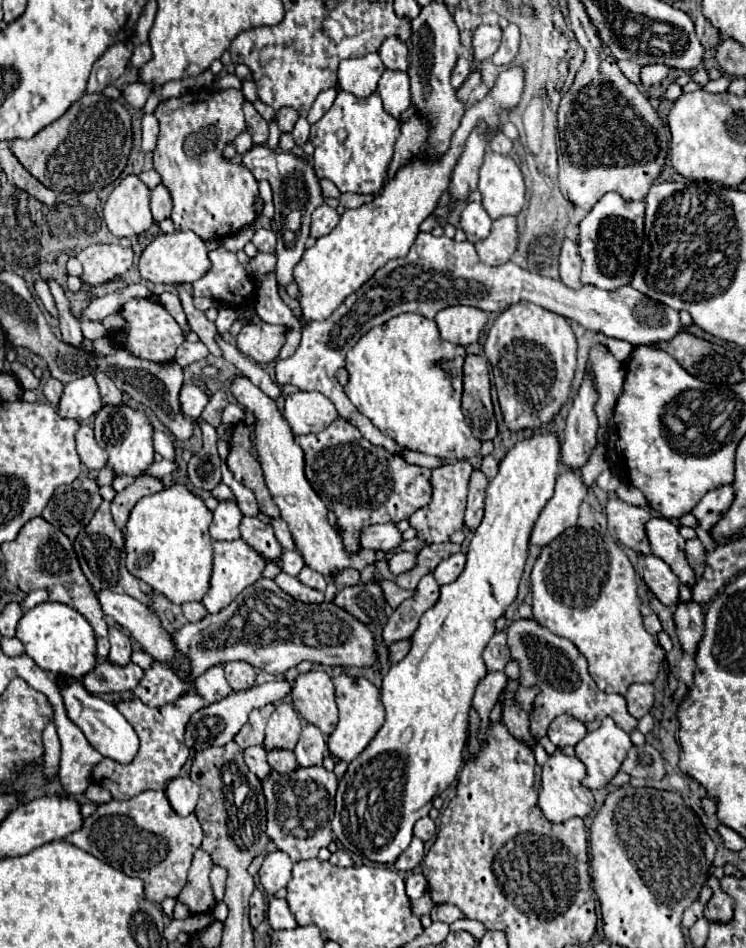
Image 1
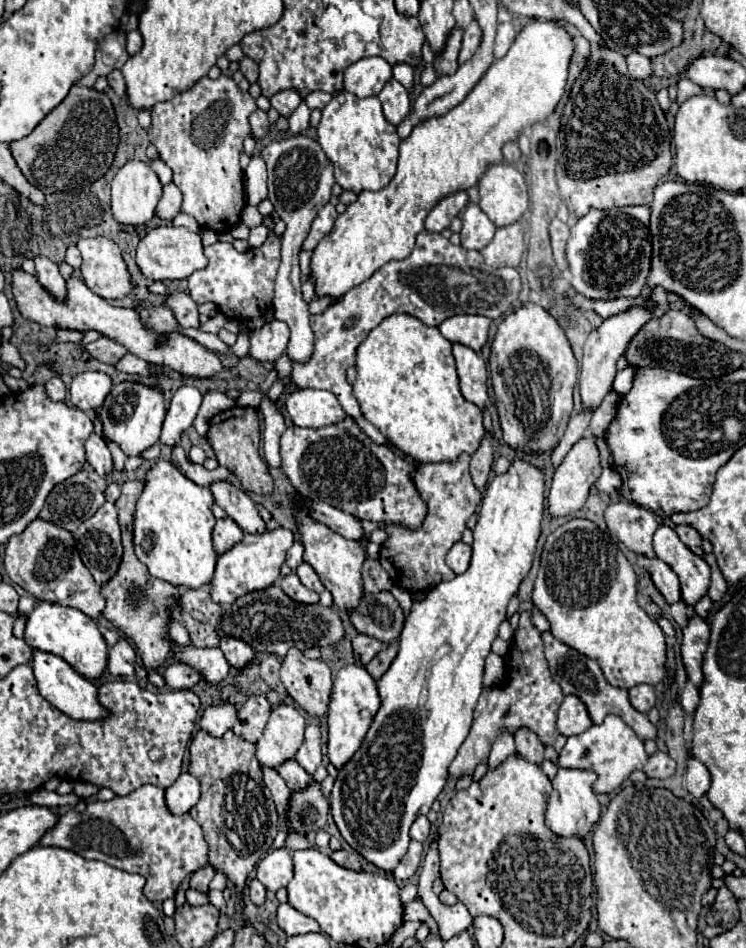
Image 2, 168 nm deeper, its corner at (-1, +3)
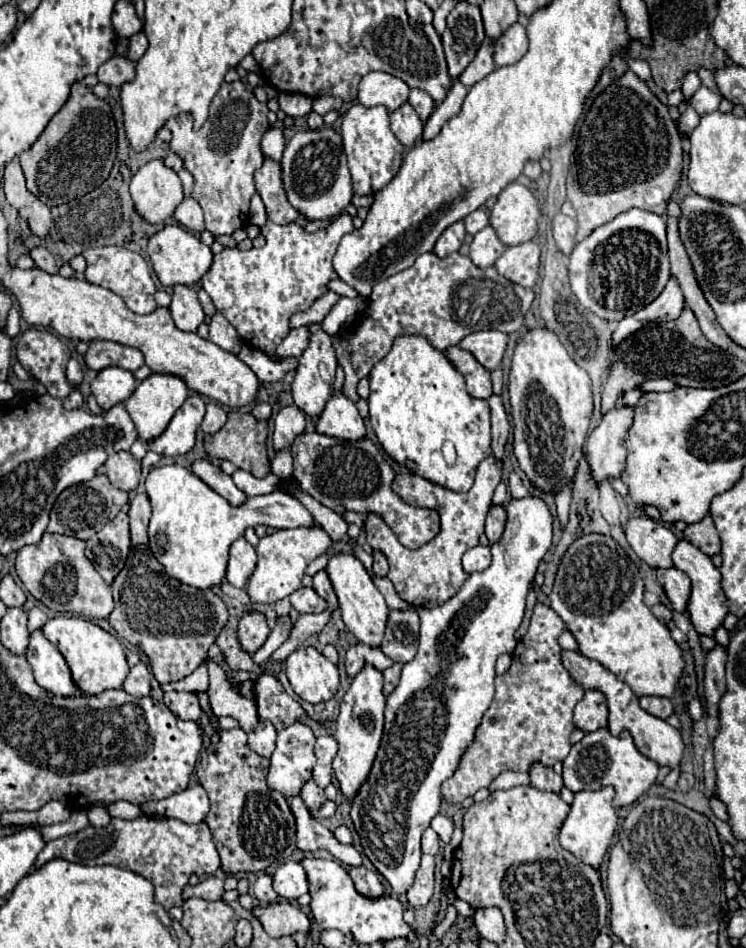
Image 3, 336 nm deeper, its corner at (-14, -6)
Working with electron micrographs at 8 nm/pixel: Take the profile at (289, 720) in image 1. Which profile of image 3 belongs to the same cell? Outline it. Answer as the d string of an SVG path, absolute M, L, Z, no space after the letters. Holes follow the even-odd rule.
M296 721L294 725L282 729L278 733L278 741L276 741L276 749L270 757L270 771L268 771L268 787L270 789L276 789L280 791L284 797L294 797L300 793L302 785L310 779L312 775L312 767L316 763L316 757L314 757L314 743L316 743L316 737L314 737L314 731L302 723L302 721Z

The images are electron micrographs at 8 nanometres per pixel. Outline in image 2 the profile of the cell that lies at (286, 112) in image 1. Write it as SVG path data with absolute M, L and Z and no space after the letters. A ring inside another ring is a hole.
M281 90L281 92L277 92L277 94L273 94L271 98L269 98L269 102L271 102L271 106L281 114L281 116L291 116L293 114L293 110L303 102L303 98L301 98L301 94L299 92L295 92L295 90Z

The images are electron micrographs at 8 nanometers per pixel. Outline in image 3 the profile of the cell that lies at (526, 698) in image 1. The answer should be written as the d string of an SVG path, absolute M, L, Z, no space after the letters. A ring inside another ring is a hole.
M542 603L534 607L530 629L516 645L508 673L496 677L494 701L482 717L472 747L464 753L454 777L442 783L444 801L462 803L506 769L528 771L534 761L552 767L570 753L572 711L584 697L584 689L572 681L560 663L558 635L564 627L564 621L550 607Z

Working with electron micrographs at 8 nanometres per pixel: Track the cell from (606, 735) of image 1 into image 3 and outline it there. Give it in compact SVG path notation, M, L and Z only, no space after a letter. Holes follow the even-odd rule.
M608 729L586 733L584 739L572 747L562 765L564 785L574 793L582 789L600 789L612 785L616 789L614 807L632 805L640 795L644 795L652 787L658 775L658 765L638 751L628 731L622 731L618 737L614 737Z

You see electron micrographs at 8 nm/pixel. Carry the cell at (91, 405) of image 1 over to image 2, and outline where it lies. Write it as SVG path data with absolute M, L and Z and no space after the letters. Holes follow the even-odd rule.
M83 372L73 378L71 384L71 402L81 410L95 410L103 404L105 396L111 392L111 378L105 372Z

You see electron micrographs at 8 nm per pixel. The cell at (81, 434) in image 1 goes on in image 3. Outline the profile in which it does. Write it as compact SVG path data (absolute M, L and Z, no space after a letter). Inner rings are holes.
M112 453L106 463L106 475L110 479L110 483L122 491L132 491L138 487L140 481L140 463L128 453Z

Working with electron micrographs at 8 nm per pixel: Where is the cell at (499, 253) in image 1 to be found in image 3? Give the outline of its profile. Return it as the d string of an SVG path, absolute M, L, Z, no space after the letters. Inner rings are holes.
M526 241L522 245L508 247L504 255L494 263L496 271L506 279L522 285L534 287L538 279L538 261L540 261L540 247L536 241Z

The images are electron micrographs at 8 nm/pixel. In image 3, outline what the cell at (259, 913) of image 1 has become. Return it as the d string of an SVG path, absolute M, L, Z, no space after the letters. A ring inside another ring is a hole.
M263 874L253 884L253 892L256 898L263 903L273 903L278 899L278 894L273 889L273 877Z

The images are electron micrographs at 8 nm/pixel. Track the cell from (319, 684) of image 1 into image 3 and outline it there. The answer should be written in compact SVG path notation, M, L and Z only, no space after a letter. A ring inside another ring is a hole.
M314 647L296 649L286 659L286 675L294 693L308 703L330 701L340 687L338 667Z

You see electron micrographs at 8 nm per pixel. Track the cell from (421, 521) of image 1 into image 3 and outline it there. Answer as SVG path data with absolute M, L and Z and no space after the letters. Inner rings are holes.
M486 457L478 465L476 481L474 481L472 489L466 493L454 493L454 491L450 491L438 483L432 483L420 475L414 475L414 473L396 475L392 489L410 505L428 507L428 509L438 511L440 521L442 521L440 533L430 543L426 543L424 547L420 547L416 551L410 551L402 543L398 543L394 531L378 515L366 517L366 539L374 551L380 551L388 559L388 563L390 563L388 579L394 583L396 593L406 603L416 605L416 607L442 605L444 601L454 597L454 593L458 593L458 589L464 585L468 575L464 573L460 559L462 559L464 551L478 545L478 537L484 533L484 519L492 505L492 495L494 495L496 485L500 483L500 475L502 475L502 463L496 461L494 457Z

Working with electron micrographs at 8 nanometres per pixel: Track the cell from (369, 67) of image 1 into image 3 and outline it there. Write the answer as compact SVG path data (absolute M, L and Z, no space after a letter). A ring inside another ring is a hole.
M370 71L360 81L358 101L364 107L384 105L388 111L394 111L408 99L408 91L410 91L410 87L402 79L398 79L390 73Z

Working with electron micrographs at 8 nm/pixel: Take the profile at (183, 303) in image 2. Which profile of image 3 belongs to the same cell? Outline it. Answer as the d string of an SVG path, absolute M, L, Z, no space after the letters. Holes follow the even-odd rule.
M186 285L174 287L170 315L176 323L176 327L186 331L186 333L196 333L196 329L202 325L202 321L206 317L202 311L202 305L198 301L196 291L192 287L186 287Z

